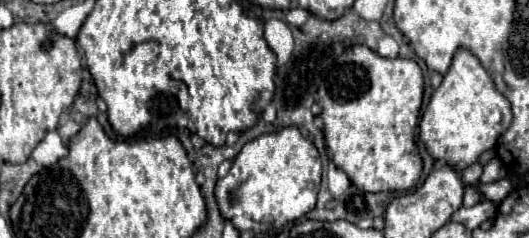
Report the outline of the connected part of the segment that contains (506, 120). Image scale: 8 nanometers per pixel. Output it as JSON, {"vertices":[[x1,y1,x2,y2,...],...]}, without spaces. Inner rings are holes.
{"vertices":[[458,48,450,70,444,74,442,84,434,90,426,112,420,120,420,140,436,160,454,164,464,170,478,160,484,150,496,146,498,138,512,124,510,102,494,86,492,76,480,60,466,48]]}

